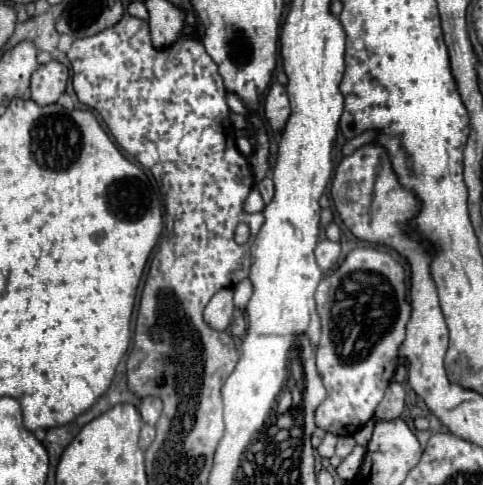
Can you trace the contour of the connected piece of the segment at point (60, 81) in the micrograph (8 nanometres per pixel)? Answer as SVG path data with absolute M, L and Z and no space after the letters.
M50 60L48 64L42 64L32 74L30 84L30 98L38 106L48 106L58 102L58 98L64 94L68 84L68 68L56 60Z

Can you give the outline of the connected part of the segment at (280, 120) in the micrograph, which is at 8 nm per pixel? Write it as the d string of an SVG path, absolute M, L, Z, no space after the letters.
M272 84L266 96L266 106L264 106L266 118L274 130L282 130L288 116L290 116L290 102L286 96L286 88L282 84Z

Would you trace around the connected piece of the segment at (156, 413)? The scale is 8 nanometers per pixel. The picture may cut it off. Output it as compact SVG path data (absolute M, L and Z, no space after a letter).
M146 396L140 402L138 410L140 410L140 416L142 416L142 420L146 424L154 424L160 418L160 414L162 414L162 400L156 398L156 396Z

